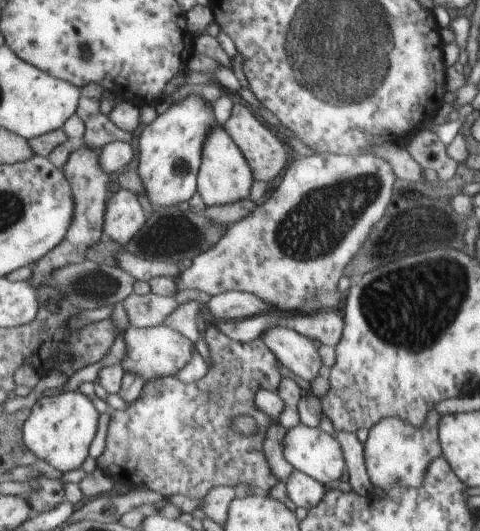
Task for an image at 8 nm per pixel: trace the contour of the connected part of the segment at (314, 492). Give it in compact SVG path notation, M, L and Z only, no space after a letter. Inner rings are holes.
M293 470L293 474L284 482L287 484L289 498L297 507L313 508L321 502L326 494L325 485L301 470Z

